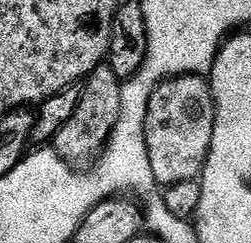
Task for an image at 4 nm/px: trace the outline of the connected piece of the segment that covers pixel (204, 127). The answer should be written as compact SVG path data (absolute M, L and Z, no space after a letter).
M205 75L171 76L155 88L148 102L146 145L152 174L159 185L197 181L212 146L214 93Z

